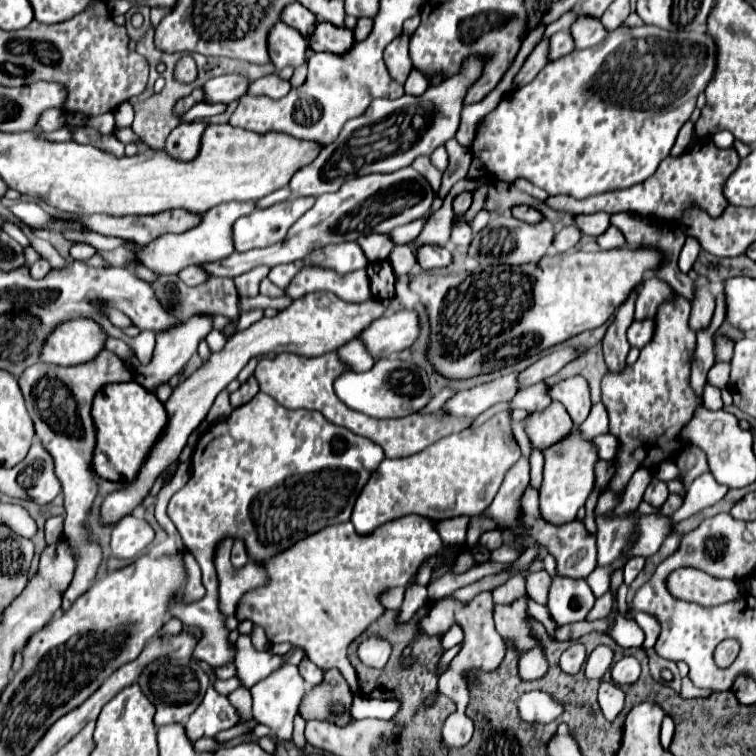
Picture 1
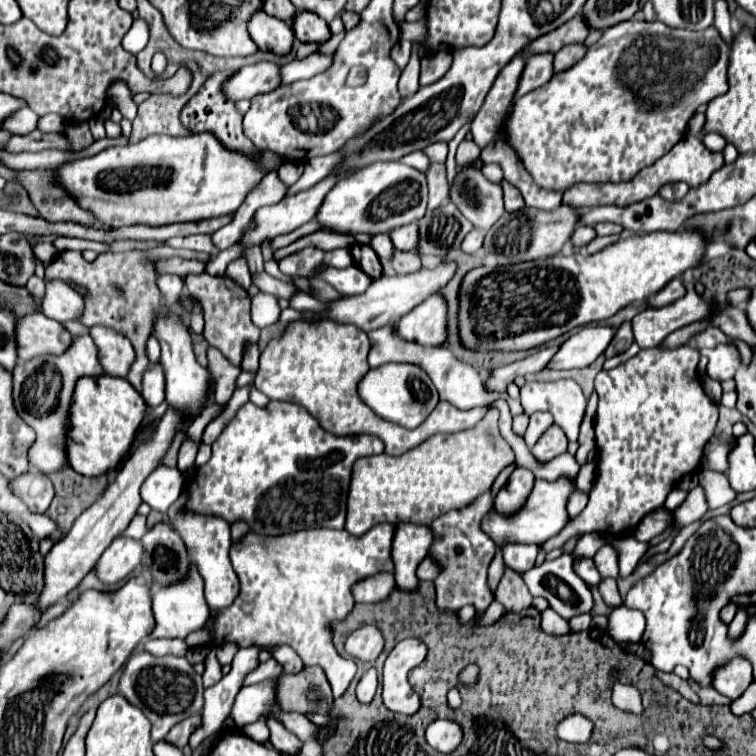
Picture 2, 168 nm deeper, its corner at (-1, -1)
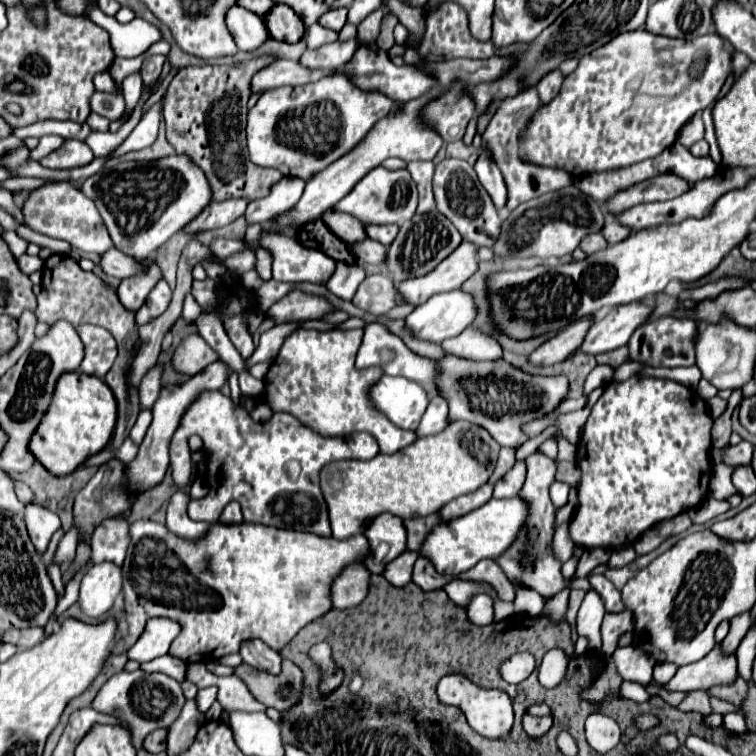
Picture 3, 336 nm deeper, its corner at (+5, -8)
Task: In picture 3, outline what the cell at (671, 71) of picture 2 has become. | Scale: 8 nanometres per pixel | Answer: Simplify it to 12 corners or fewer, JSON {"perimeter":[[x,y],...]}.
{"perimeter":[[716,33],[582,57],[522,157],[574,177],[652,159],[734,69]]}

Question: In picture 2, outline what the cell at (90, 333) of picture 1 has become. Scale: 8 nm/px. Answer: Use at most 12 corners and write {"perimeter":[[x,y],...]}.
{"perimeter":[[38,312],[18,320],[18,358],[64,354],[74,338]]}

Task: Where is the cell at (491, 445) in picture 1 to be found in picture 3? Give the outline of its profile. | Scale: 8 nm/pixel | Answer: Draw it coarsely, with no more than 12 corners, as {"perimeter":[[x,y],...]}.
{"perimeter":[[480,425],[320,471],[332,537],[436,513],[488,481]]}

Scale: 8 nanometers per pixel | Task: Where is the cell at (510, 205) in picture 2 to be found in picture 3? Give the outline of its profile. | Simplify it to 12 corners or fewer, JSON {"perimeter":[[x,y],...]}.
{"perimeter":[[488,149],[474,165],[480,183],[500,209],[506,203],[506,185]]}

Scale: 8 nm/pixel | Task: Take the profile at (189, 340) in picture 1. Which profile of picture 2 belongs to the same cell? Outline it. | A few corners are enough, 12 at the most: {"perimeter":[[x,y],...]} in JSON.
{"perimeter":[[160,362],[142,374],[142,396],[148,408],[164,400],[166,378]]}

